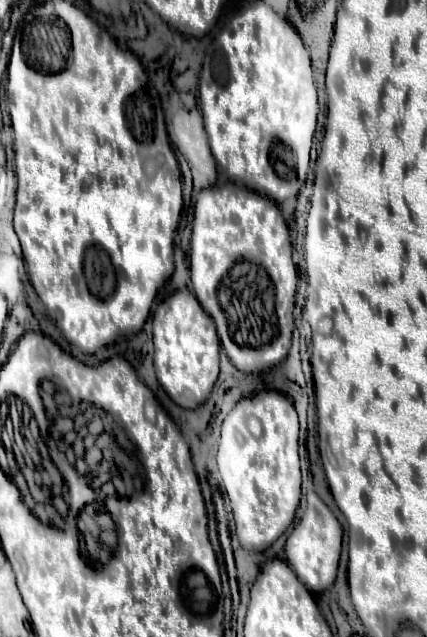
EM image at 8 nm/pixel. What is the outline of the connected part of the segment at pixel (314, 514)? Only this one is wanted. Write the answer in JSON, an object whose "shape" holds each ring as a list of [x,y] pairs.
{"shape":[[[308,491],[306,511],[300,523],[294,527],[294,531],[286,539],[284,551],[288,565],[292,567],[292,571],[298,575],[298,579],[306,585],[310,593],[324,593],[326,589],[332,587],[338,571],[340,545],[342,545],[342,527],[338,519],[314,491]]]}

